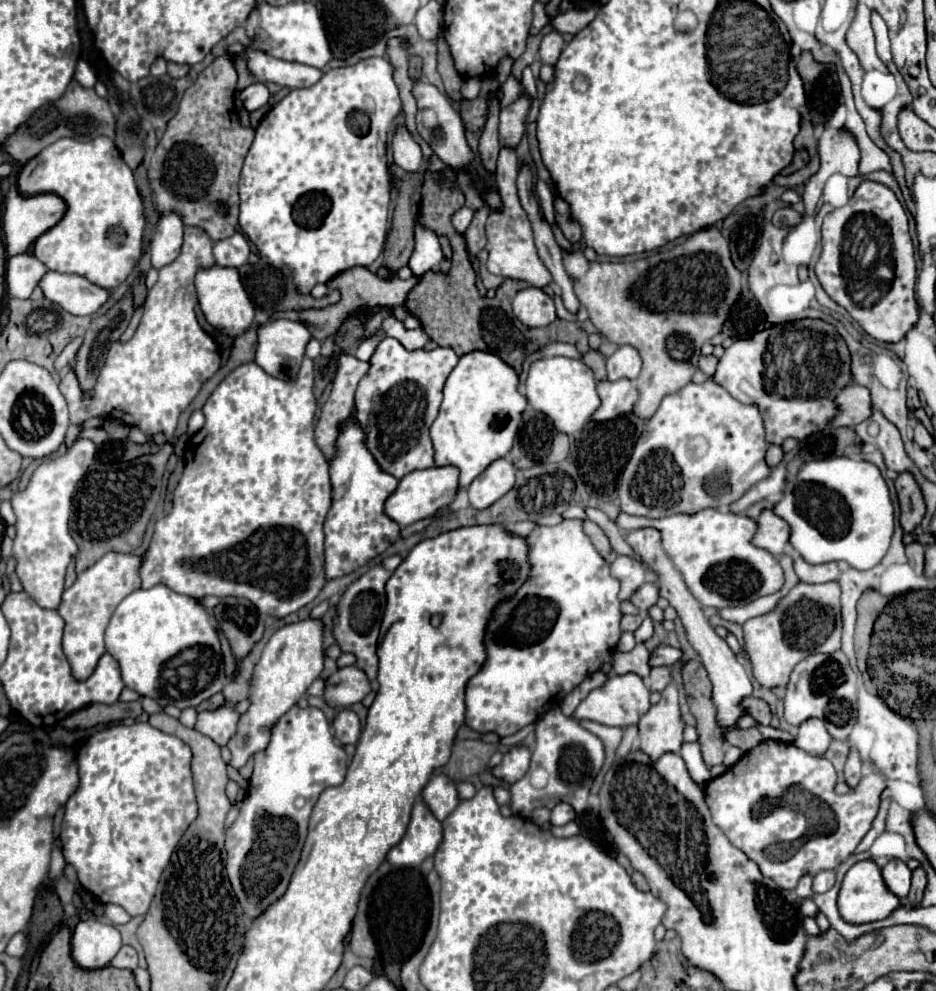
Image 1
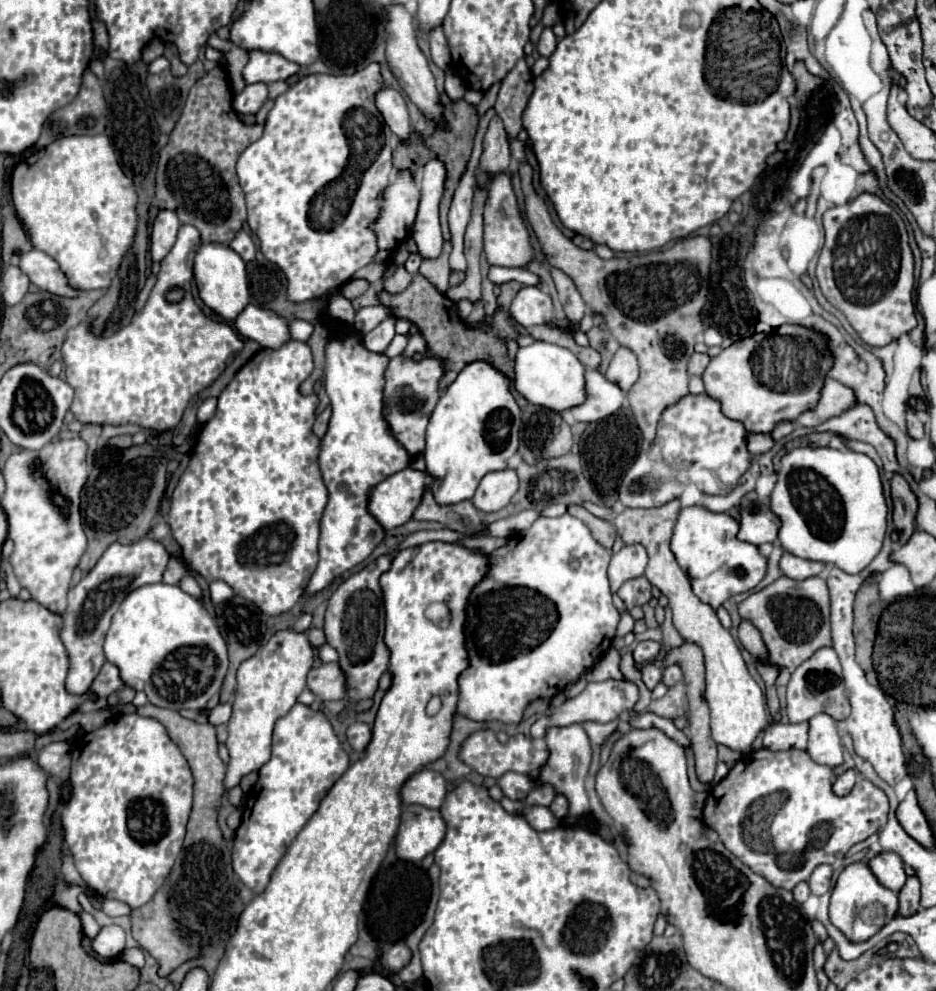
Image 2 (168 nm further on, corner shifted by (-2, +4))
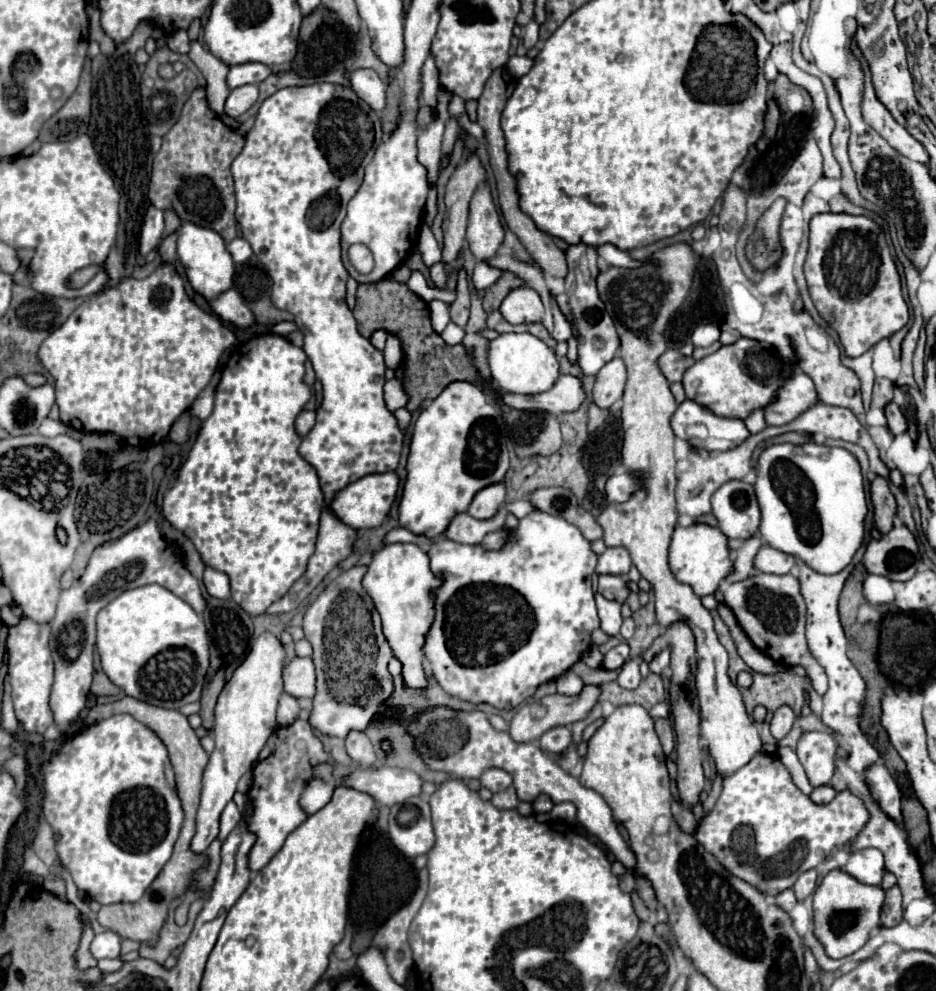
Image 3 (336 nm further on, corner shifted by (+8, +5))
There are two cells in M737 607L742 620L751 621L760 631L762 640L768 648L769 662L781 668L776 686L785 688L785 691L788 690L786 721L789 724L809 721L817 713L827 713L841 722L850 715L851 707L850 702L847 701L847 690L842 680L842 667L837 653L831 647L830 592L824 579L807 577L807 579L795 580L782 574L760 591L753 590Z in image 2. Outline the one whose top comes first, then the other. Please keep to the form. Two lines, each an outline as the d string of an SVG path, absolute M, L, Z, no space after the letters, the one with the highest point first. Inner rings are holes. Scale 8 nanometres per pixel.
M782 574L776 581L763 587L760 591L753 590L746 599L738 606L740 617L751 621L758 628L762 635L762 640L768 648L769 662L779 665L781 673L776 681L776 686L785 688L788 680L801 663L810 659L820 649L830 647L831 626L830 626L830 592L826 586L826 581L820 577L807 577L803 580L790 579Z
M824 647L814 653L804 663L801 663L797 669L792 672L788 680L785 691L788 690L788 719L789 724L802 723L809 721L817 713L827 713L833 719L843 721L850 715L850 702L847 701L847 690L842 680L842 667L834 648Z

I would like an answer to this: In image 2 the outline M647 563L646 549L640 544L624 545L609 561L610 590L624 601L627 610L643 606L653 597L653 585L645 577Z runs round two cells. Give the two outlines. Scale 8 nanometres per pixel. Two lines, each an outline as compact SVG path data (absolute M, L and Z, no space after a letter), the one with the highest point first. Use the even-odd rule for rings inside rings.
M624 545L617 553L612 554L608 564L610 590L616 594L619 587L626 581L645 576L647 563L648 556L642 545Z
M645 576L635 577L623 583L617 592L618 597L624 601L627 610L634 606L643 606L649 603L653 597L651 593L653 585Z

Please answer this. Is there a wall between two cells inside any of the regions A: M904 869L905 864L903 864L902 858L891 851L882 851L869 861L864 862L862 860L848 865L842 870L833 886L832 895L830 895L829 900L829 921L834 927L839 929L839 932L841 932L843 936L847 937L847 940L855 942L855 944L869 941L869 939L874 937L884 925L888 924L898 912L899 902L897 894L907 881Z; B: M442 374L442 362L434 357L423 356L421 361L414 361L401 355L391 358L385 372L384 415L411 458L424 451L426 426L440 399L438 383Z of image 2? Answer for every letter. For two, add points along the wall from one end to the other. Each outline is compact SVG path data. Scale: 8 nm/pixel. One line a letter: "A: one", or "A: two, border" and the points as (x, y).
A: two, border (866, 861), (873, 876), (882, 885), (896, 894)
B: one

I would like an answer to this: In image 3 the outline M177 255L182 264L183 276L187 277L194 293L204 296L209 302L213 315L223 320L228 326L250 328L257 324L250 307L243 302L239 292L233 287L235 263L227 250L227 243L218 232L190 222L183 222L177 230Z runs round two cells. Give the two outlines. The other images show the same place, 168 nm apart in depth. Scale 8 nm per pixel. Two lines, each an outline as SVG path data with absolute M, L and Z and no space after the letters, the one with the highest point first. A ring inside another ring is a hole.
M183 222L177 230L177 255L182 264L183 276L187 277L194 293L204 296L209 303L217 300L221 293L233 287L235 263L227 250L227 243L218 232L190 222Z
M234 287L221 293L221 296L210 302L209 305L213 315L220 317L223 323L228 324L228 326L234 325L246 329L257 324L252 310L243 302L242 297Z

